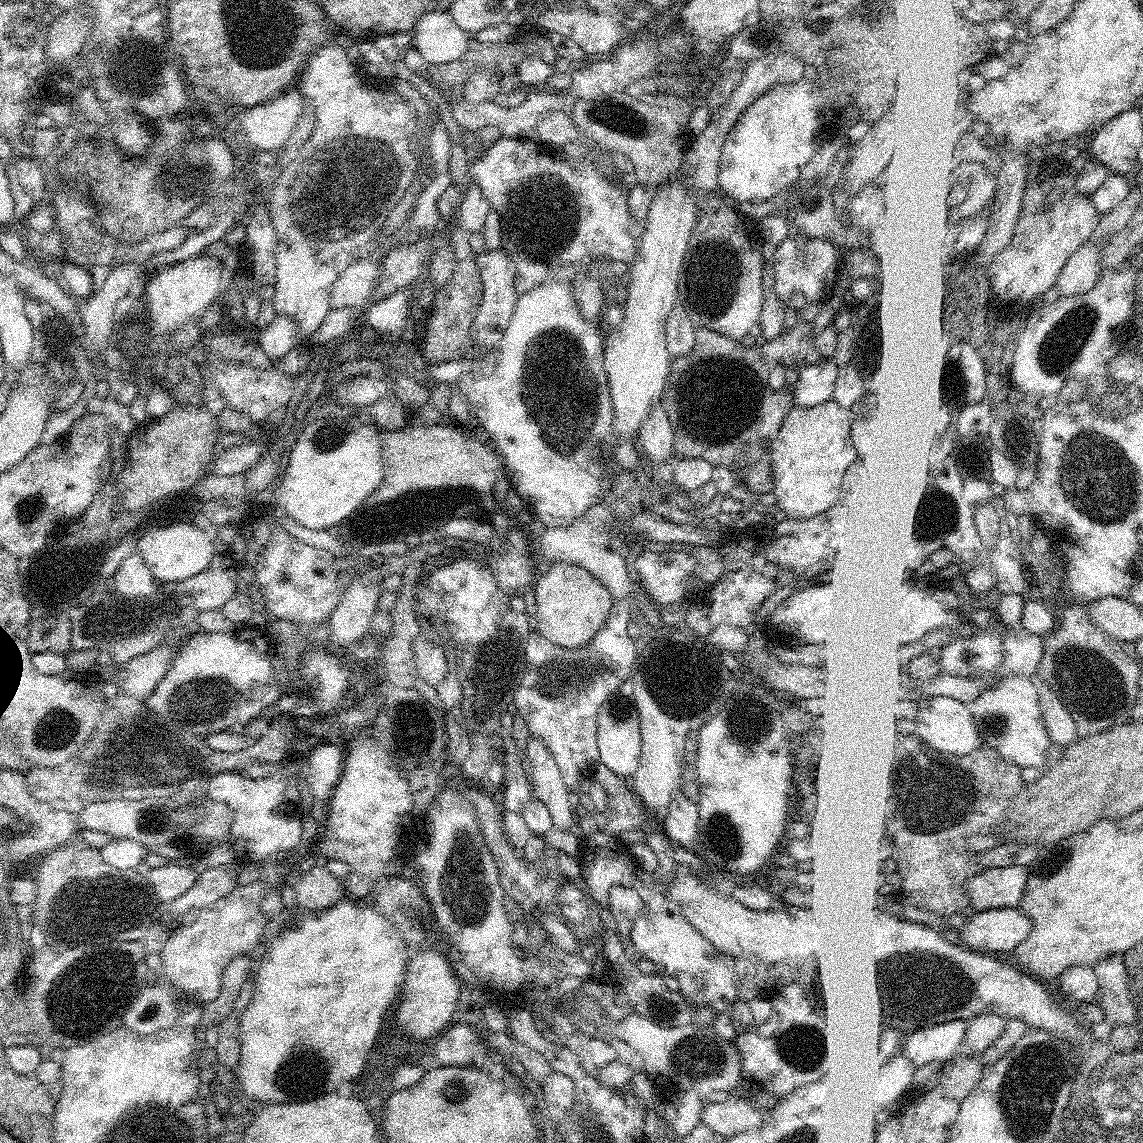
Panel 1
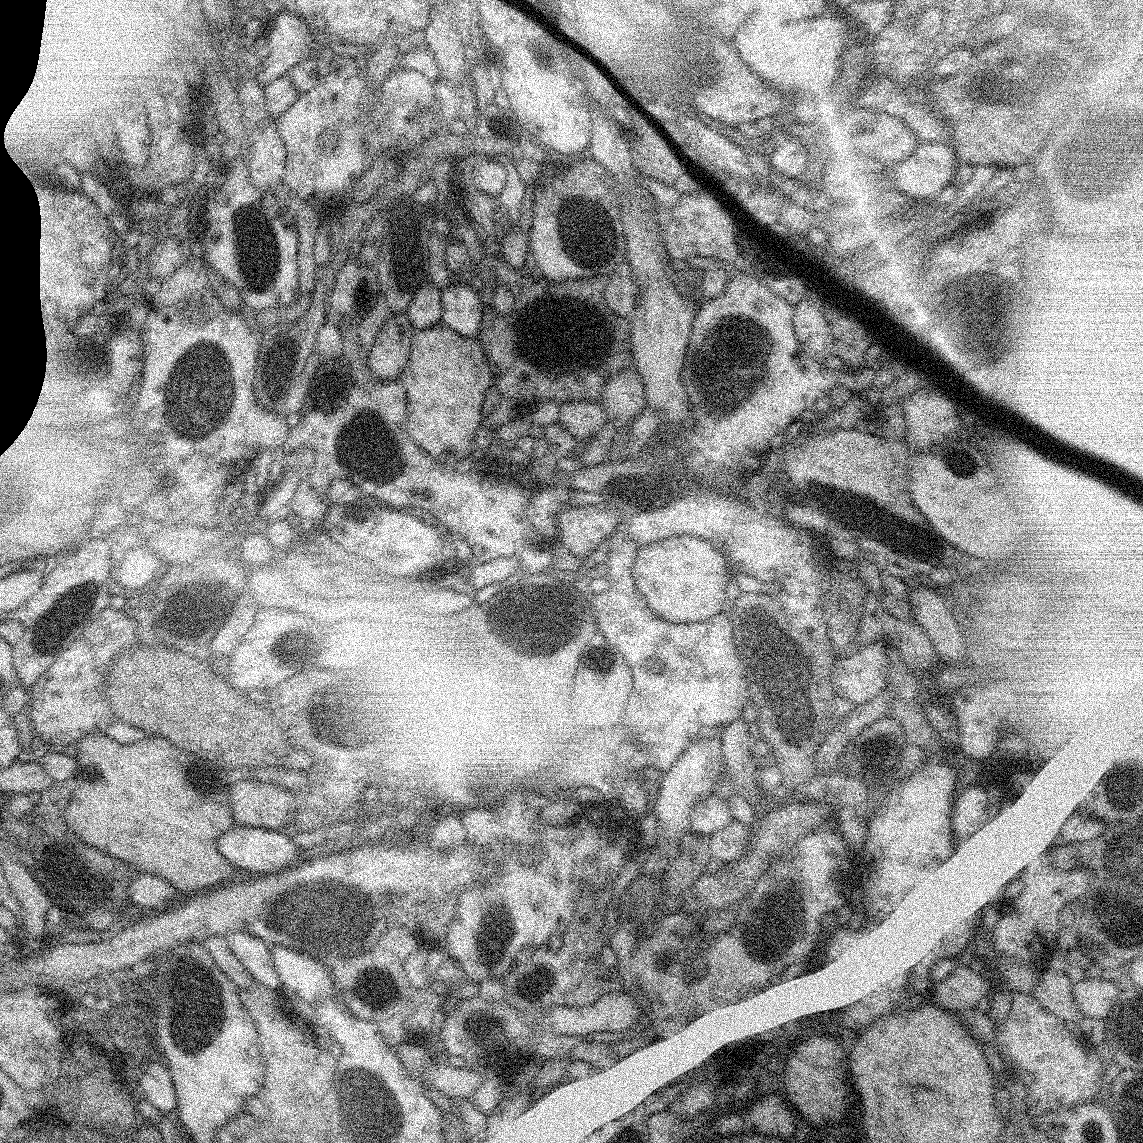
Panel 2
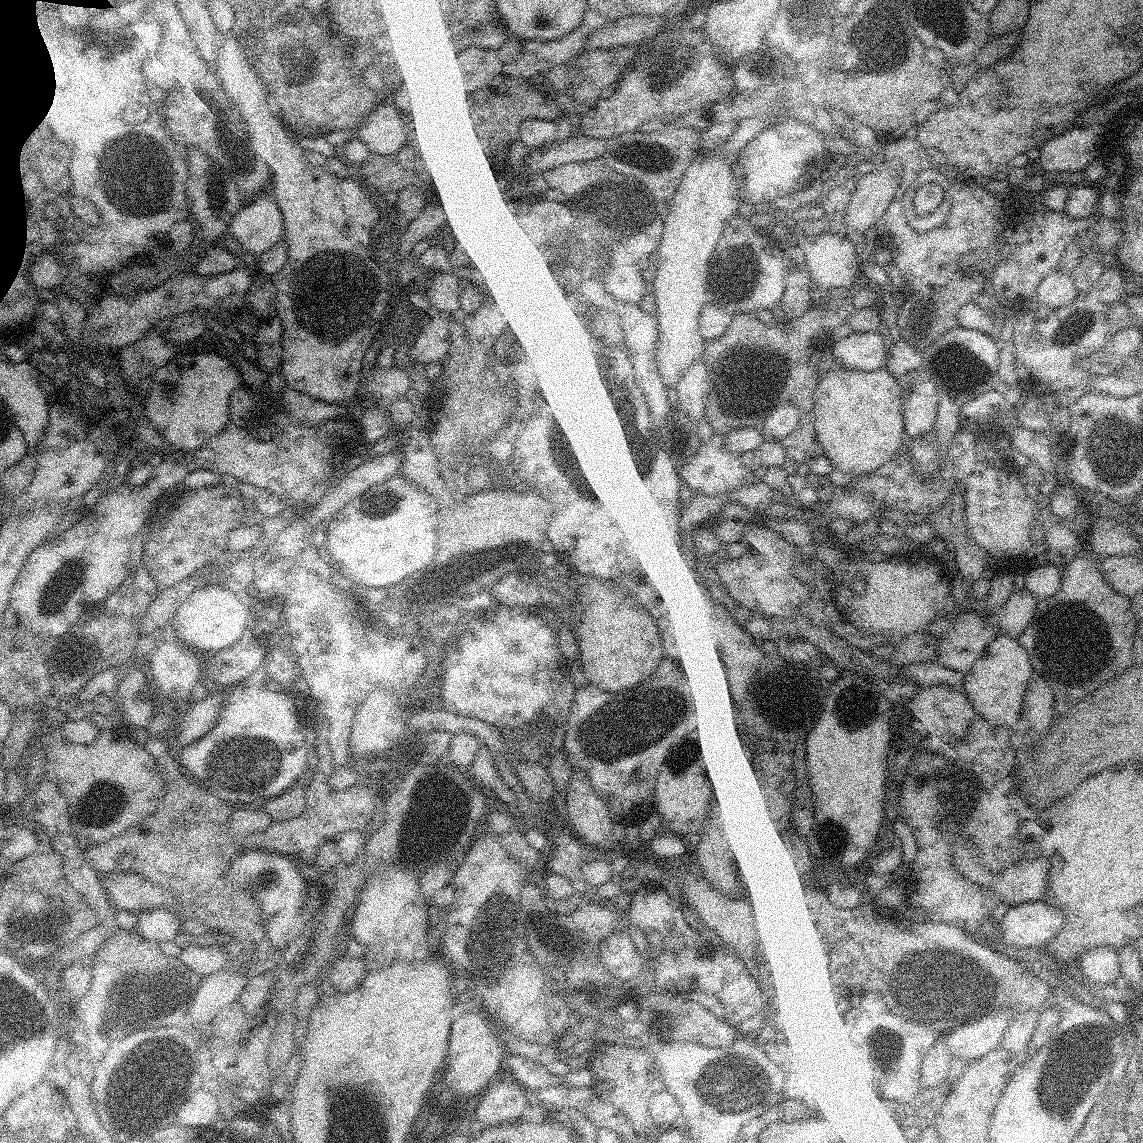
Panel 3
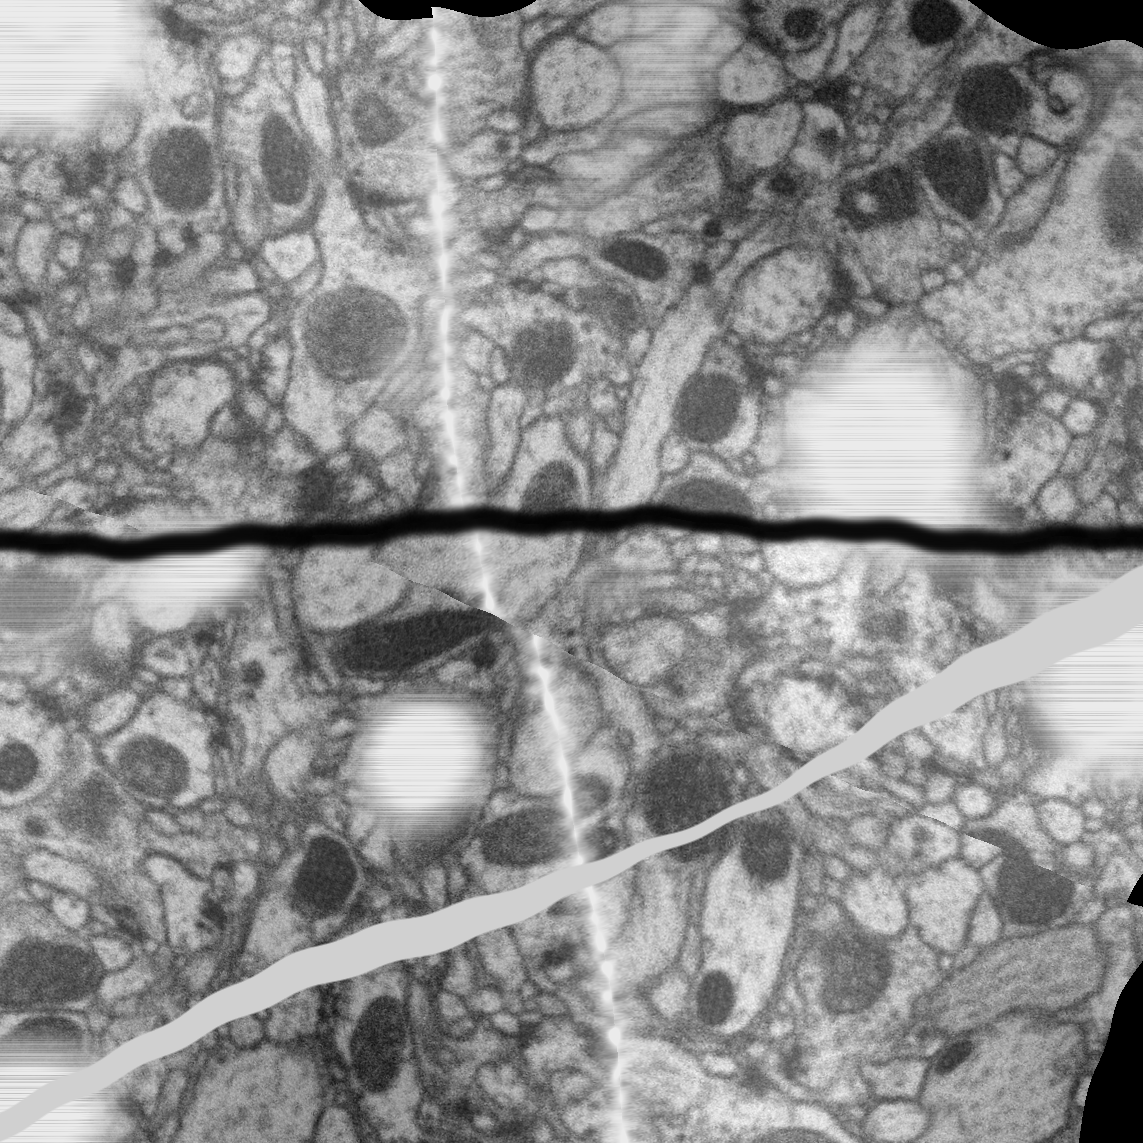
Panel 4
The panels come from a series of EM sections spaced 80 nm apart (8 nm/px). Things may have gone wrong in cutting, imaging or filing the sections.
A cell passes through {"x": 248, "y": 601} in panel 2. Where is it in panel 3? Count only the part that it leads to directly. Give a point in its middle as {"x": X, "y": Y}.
{"x": 1038, "y": 708}

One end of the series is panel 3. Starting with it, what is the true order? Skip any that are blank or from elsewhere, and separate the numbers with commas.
3, 4, 1, 2

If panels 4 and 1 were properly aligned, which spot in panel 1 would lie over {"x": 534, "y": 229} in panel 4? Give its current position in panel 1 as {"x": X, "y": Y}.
{"x": 534, "y": 83}

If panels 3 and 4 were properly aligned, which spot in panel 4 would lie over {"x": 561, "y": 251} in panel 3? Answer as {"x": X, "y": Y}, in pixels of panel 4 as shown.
{"x": 546, "y": 347}

